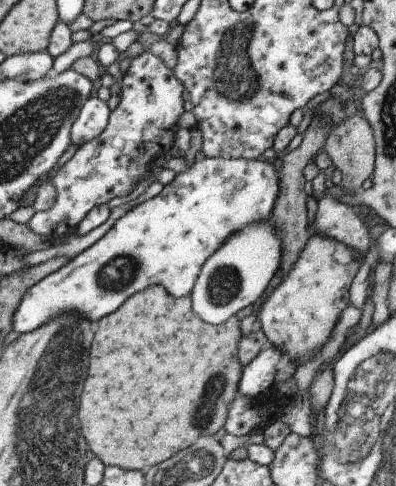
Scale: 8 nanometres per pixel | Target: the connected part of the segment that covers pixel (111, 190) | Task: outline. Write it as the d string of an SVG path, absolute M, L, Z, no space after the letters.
M144 51L138 57L132 58L124 71L120 86L118 104L109 111L106 127L97 138L77 147L74 155L61 167L55 167L50 180L55 189L55 198L48 211L36 212L28 220L27 226L37 234L45 236L47 241L54 243L59 239L74 233L77 223L92 209L102 203L108 203L114 197L124 197L129 194L138 177L150 171L153 162L163 154L168 153L173 146L173 135L178 129L176 121L183 112L183 85L176 79L172 69L164 66L158 56Z

